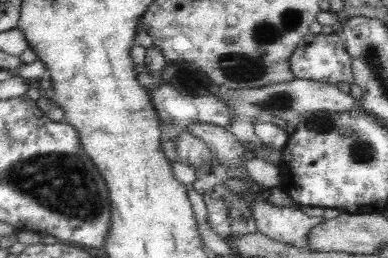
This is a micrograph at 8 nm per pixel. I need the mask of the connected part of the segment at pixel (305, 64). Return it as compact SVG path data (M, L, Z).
M335 32L330 34L307 33L304 40L295 48L295 52L288 62L295 79L320 81L333 85L337 85L339 82L349 85L356 84L352 70L352 57L346 50L346 40Z

